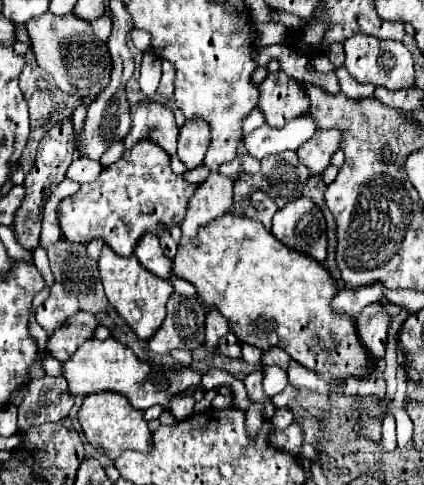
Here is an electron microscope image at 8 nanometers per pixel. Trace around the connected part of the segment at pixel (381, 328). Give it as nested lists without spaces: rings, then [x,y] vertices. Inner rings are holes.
[[[382,299],[366,305],[364,311],[356,317],[356,325],[360,329],[360,341],[364,341],[364,347],[372,353],[372,359],[374,361],[384,359],[386,331],[388,331],[390,319],[392,317],[384,309]]]

